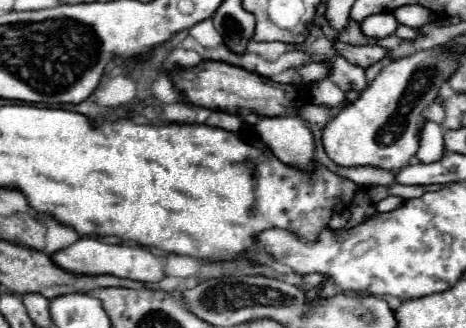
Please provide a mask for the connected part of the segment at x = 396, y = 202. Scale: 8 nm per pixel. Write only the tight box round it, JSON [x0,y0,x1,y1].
[375,195,403,213]

